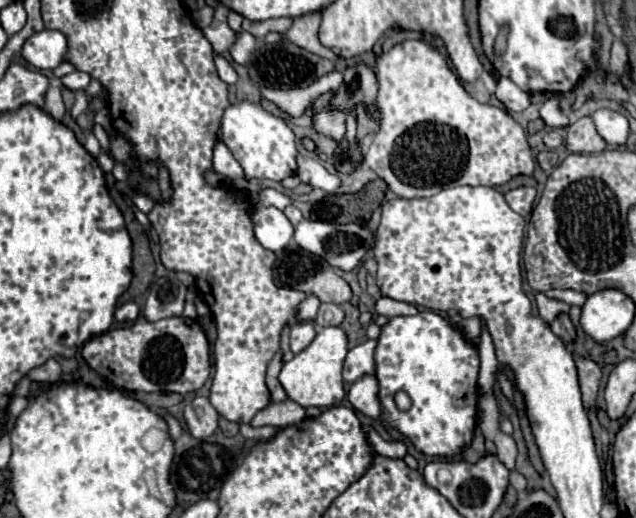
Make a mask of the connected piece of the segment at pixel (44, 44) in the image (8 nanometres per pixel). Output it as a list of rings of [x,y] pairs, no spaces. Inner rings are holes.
[[[38,31],[24,41],[20,53],[36,69],[54,69],[64,61],[66,37],[60,31]]]

